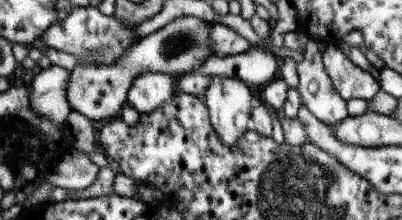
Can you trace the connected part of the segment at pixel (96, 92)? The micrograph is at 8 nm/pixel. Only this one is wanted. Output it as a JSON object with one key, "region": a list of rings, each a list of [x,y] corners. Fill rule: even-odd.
{"region":[[[181,16],[132,43],[121,57],[109,65],[99,67],[76,65],[68,70],[66,100],[71,110],[79,112],[88,120],[102,123],[114,117],[120,110],[131,82],[139,74],[150,72],[175,74],[198,68],[211,56],[211,48],[206,45],[206,40],[209,40],[207,34],[210,32],[210,25],[210,21],[202,20],[197,16]]]}

